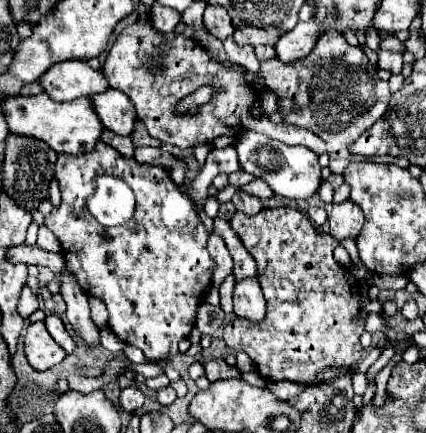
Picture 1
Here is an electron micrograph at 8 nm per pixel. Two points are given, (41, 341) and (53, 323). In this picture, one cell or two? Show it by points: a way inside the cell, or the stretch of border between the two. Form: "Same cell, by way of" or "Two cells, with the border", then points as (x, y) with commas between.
Two cells, with the border (43, 321), (52, 339), (67, 354)

